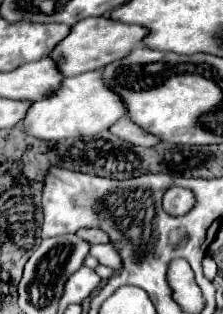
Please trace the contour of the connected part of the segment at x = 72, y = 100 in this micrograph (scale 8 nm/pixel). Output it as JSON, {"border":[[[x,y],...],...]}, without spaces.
{"border":[[[86,72],[74,78],[64,78],[62,88],[48,96],[46,100],[38,100],[28,110],[22,128],[40,140],[62,140],[74,136],[94,136],[98,132],[108,130],[120,118],[126,116],[126,104],[118,92],[114,92],[104,80],[102,72]]]}

